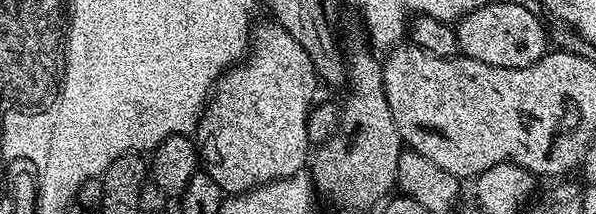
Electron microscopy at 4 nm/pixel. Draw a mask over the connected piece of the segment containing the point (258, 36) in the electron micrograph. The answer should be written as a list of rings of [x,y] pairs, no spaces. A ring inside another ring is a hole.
[[[268,22],[256,24],[245,58],[217,78],[197,123],[200,170],[209,174],[226,196],[241,195],[272,179],[293,179],[311,155],[307,117],[319,80],[307,49],[287,29]]]

